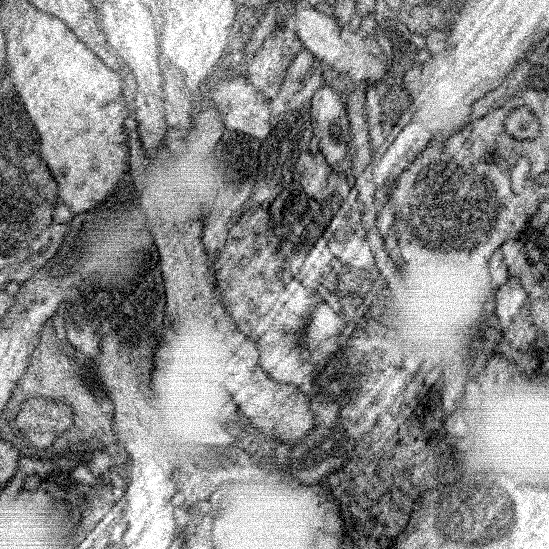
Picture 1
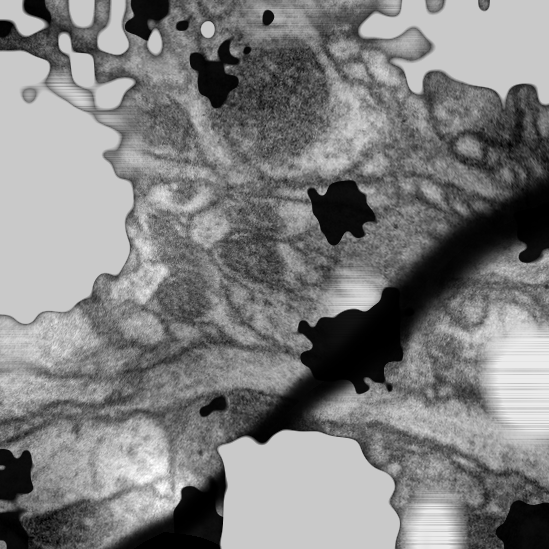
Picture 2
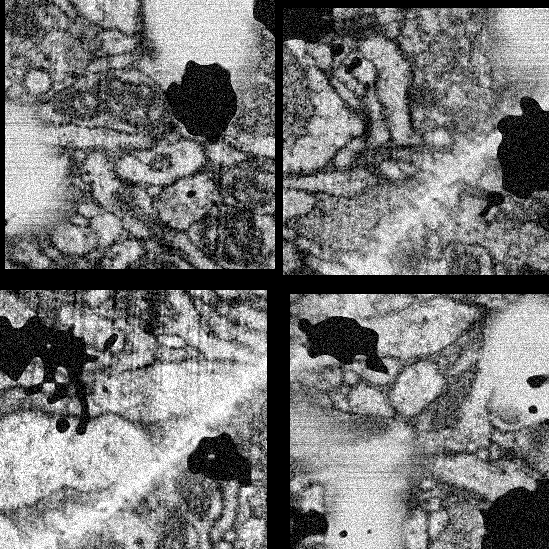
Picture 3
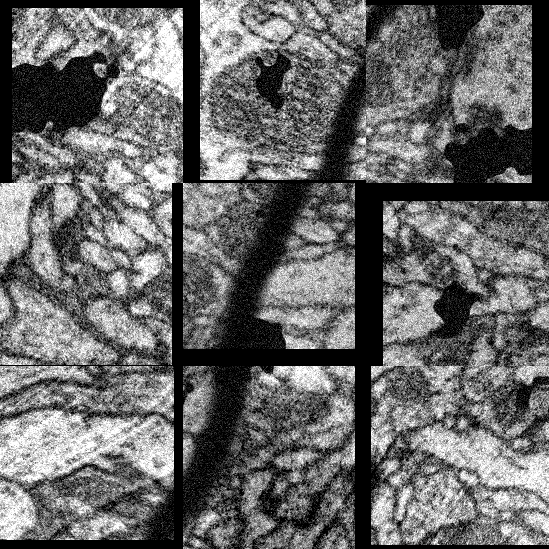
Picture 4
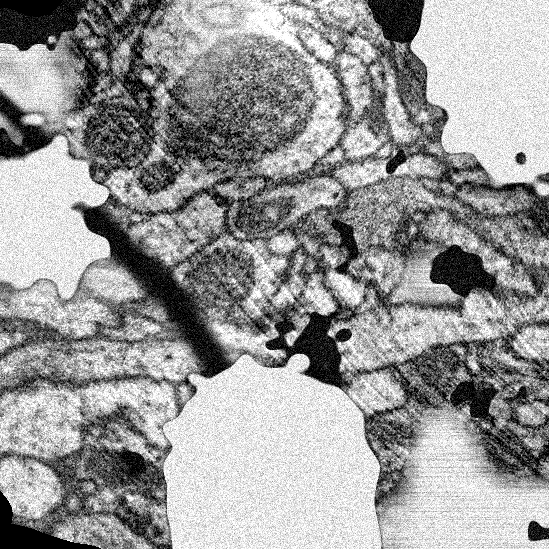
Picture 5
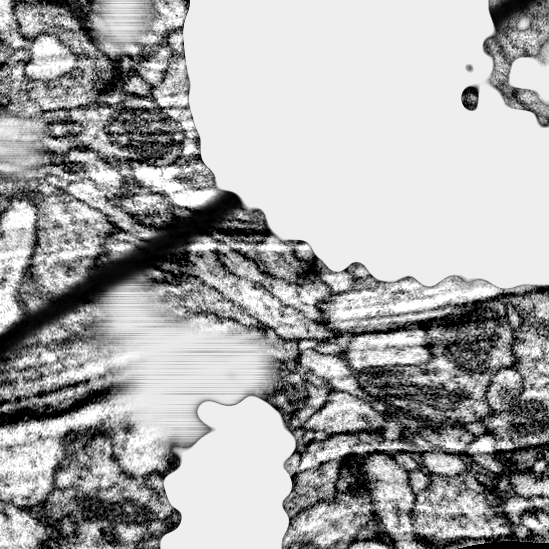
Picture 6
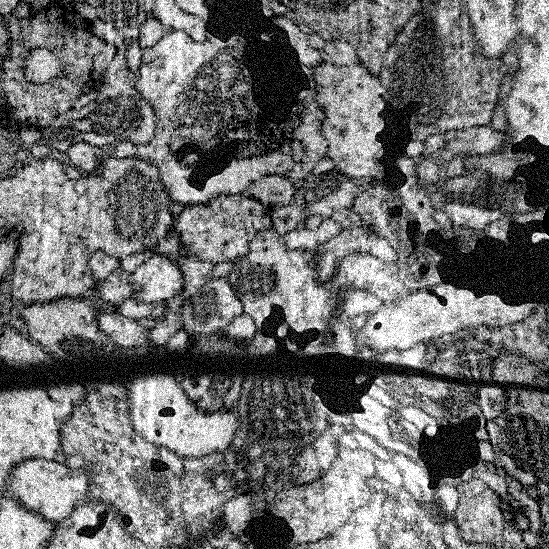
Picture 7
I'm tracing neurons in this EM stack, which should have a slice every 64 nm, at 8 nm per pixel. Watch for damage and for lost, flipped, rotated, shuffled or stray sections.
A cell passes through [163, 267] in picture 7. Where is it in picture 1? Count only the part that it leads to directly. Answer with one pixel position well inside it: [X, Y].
[241, 109]

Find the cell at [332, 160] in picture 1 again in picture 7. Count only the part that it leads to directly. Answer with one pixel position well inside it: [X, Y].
[218, 112]

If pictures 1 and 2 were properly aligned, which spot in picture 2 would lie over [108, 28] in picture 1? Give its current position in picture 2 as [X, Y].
[6, 414]

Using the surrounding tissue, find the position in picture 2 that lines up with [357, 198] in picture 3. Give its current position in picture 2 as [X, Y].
[389, 218]

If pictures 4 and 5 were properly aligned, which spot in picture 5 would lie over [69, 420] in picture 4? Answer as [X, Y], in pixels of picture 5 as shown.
[62, 385]

